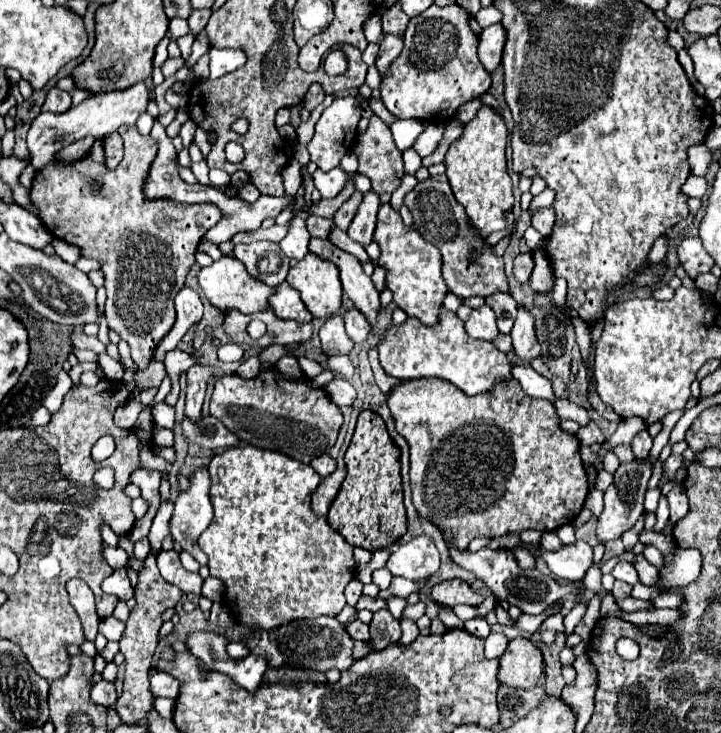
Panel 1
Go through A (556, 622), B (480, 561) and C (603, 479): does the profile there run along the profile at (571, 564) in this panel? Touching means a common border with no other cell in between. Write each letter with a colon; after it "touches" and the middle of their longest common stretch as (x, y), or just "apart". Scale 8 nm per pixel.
A: apart
B: touches (553, 576)
C: apart

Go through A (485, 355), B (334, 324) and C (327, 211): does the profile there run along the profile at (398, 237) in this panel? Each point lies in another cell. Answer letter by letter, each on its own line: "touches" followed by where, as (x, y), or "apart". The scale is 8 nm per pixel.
A: touches (423, 323)
B: apart
C: apart

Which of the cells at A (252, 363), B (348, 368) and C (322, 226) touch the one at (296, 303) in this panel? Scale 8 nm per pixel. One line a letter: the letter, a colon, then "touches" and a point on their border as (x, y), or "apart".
A: apart
B: apart
C: apart

